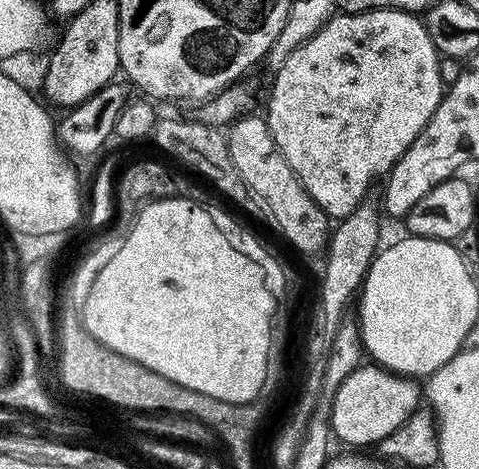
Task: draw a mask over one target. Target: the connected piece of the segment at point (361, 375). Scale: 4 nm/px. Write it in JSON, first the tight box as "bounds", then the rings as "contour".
{"bounds":[333,364,423,448],"contour":[[[362,364],[352,370],[333,397],[333,433],[336,441],[346,442],[349,448],[372,447],[379,443],[389,433],[399,429],[418,408],[423,394],[417,391],[417,386],[414,379],[394,374],[376,364]]]}

